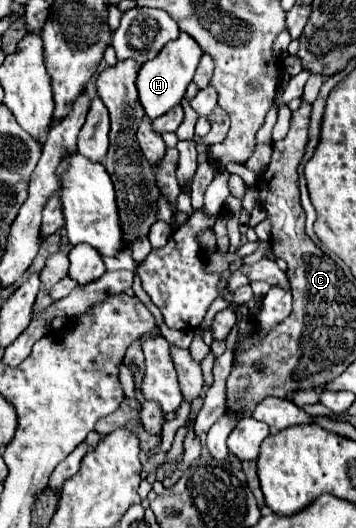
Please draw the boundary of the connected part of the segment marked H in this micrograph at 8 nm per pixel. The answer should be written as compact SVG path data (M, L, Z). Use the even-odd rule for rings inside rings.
M180 32L178 40L166 44L154 60L148 60L144 66L140 66L138 80L136 80L138 100L142 102L142 108L144 108L144 112L146 112L146 116L150 120L166 114L176 104L180 104L182 96L186 94L186 86L194 78L196 66L200 62L200 56L202 56L202 48L194 42L194 38L190 38L188 34Z

